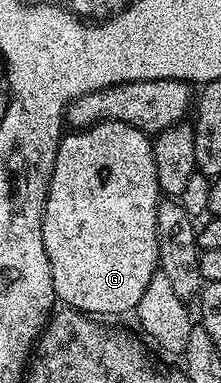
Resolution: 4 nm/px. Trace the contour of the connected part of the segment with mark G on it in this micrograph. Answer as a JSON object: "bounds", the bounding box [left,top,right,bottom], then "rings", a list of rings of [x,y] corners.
{"bounds":[42,120,162,318],"rings":[[[103,120],[89,128],[72,130],[61,139],[60,149],[56,151],[54,162],[54,174],[50,178],[48,197],[44,203],[44,221],[42,222],[42,242],[46,246],[46,258],[50,262],[50,274],[54,278],[54,290],[56,299],[61,305],[69,309],[91,314],[96,318],[108,318],[115,312],[131,313],[146,291],[150,278],[158,271],[160,259],[158,258],[158,226],[156,225],[156,211],[162,199],[162,193],[158,186],[158,170],[154,170],[154,154],[152,153],[152,140],[149,133],[140,128],[130,126],[126,122],[117,120]]]}

